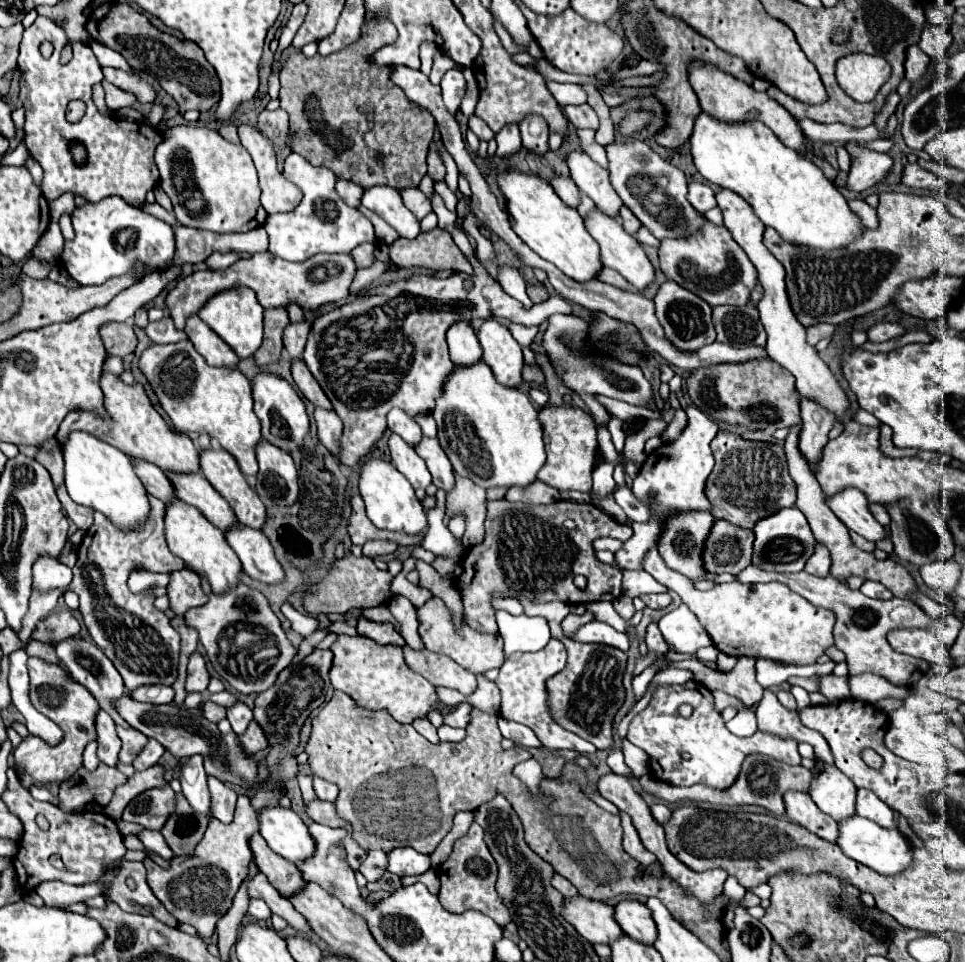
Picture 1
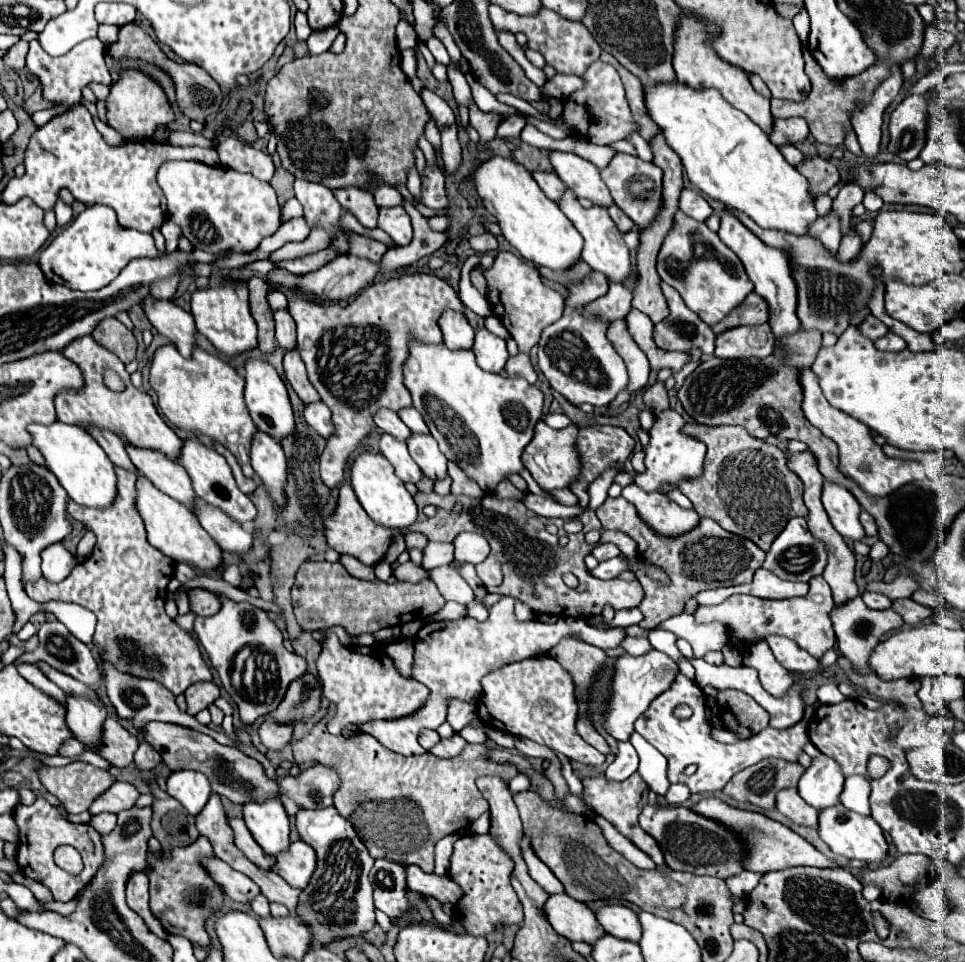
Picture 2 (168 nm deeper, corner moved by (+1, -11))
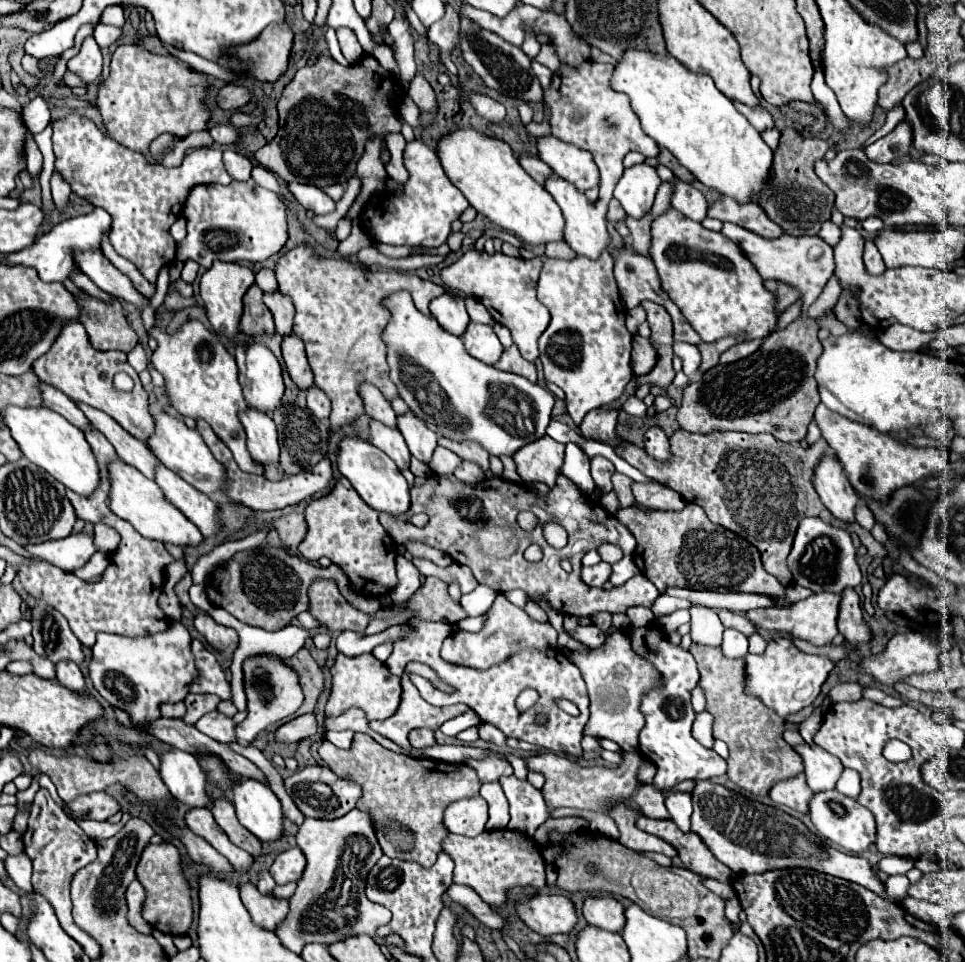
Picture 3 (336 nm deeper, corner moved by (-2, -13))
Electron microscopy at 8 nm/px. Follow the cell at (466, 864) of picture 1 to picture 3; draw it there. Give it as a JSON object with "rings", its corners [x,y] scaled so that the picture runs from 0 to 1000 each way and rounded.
{"rings":[[[513,863],[501,865],[494,871],[463,869],[457,879],[472,896],[469,917],[490,923],[511,944],[523,940],[523,929],[532,921],[565,921],[565,892],[552,871],[538,871],[538,867],[530,863]]]}

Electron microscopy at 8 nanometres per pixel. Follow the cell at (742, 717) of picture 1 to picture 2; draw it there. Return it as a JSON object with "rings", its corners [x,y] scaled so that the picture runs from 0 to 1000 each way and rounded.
{"rings":[[[738,757],[738,765],[740,765],[744,771],[750,771],[750,773],[763,773],[763,771],[769,771],[761,761],[754,761],[754,757],[750,757],[750,759]]]}

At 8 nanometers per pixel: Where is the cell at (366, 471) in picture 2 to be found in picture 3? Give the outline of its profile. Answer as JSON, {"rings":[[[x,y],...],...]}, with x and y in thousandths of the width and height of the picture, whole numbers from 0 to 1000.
{"rings":[[[370,453],[355,455],[351,459],[349,470],[349,486],[351,491],[364,501],[364,505],[370,509],[370,514],[391,532],[401,532],[405,536],[416,536],[424,530],[424,503],[409,484],[409,480],[395,470],[384,459],[378,459]]]}

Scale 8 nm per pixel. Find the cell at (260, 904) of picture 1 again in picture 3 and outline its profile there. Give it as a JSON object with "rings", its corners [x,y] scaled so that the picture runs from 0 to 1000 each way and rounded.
{"rings":[[[273,904],[273,906],[268,906],[266,923],[268,923],[273,929],[277,929],[277,927],[283,927],[283,923],[285,923],[285,915],[281,913],[279,904]]]}

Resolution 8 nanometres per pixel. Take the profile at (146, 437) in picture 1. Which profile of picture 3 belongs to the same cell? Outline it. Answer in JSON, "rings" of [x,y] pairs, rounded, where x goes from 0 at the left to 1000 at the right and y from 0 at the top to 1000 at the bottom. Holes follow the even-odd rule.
{"rings":[[[69,335],[65,339],[65,343],[61,345],[61,351],[57,351],[57,358],[53,360],[53,364],[34,376],[34,387],[40,391],[42,397],[49,397],[49,399],[61,403],[74,416],[88,418],[96,424],[107,426],[140,455],[148,457],[159,451],[161,441],[152,426],[152,407],[148,405],[142,387],[134,380],[132,368],[96,364],[84,335]],[[121,387],[136,389],[136,393],[140,395],[140,403],[136,407],[125,407],[117,401],[117,391]]]}

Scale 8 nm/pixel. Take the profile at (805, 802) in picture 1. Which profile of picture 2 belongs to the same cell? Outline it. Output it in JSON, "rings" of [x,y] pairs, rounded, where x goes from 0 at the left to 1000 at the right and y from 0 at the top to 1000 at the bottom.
{"rings":[[[823,819],[817,821],[808,821],[808,825],[804,827],[804,840],[823,857],[827,859],[837,859],[846,863],[846,852],[848,852],[848,844],[837,838],[829,825]]]}

